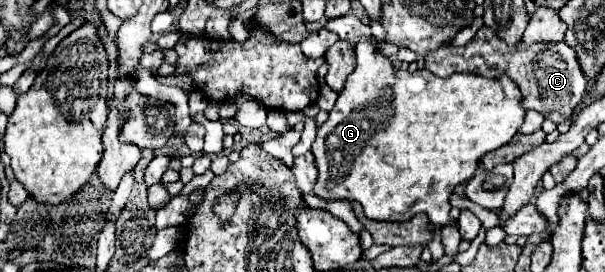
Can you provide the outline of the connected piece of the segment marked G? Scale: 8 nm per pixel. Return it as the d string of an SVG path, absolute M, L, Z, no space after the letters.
M363 36L355 48L355 70L347 76L347 84L343 88L343 92L339 94L337 102L335 102L335 108L329 112L329 118L325 124L321 124L317 128L317 138L313 142L313 156L315 156L315 162L317 162L317 170L319 170L319 178L317 178L317 184L315 184L315 194L323 200L357 200L367 218L373 218L373 220L389 220L389 222L403 222L407 218L411 218L413 214L417 212L425 212L429 216L429 220L437 226L453 226L455 220L449 216L449 210L451 210L451 204L449 204L449 196L453 192L453 188L465 180L469 180L475 170L477 170L477 164L481 160L481 156L485 156L487 152L493 152L501 146L505 146L507 142L511 142L511 138L519 132L521 124L525 120L525 108L521 106L521 92L519 88L515 86L515 82L511 78L507 78L507 74L499 74L497 78L485 78L481 74L451 74L447 78L439 78L435 74L431 74L429 70L415 70L415 72L409 72L409 70L397 70L391 60L381 52L381 44L373 38L373 36Z

